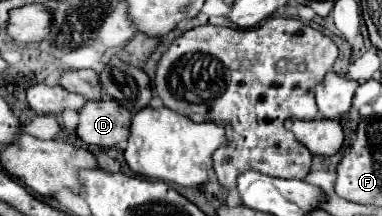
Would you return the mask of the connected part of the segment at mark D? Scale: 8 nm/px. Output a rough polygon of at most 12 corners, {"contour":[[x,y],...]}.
{"contour":[[115,100],[87,102],[77,136],[113,148],[129,138],[131,114]]}

